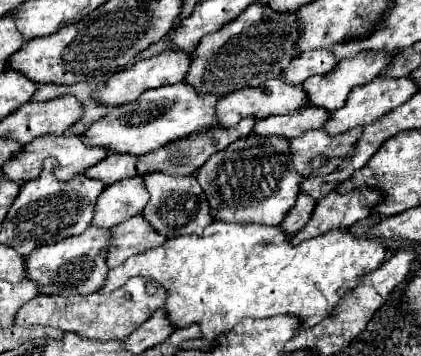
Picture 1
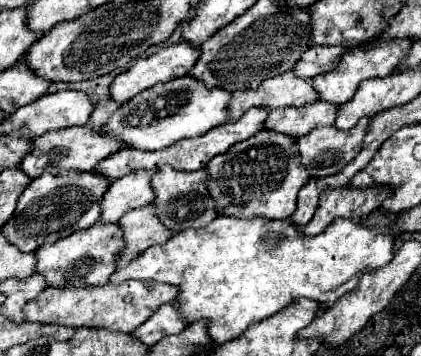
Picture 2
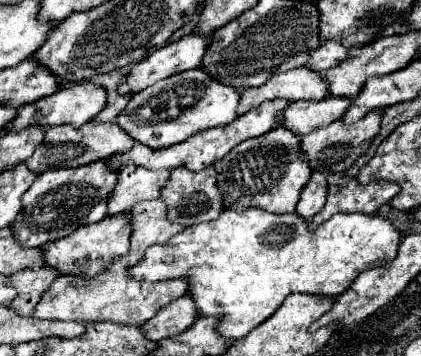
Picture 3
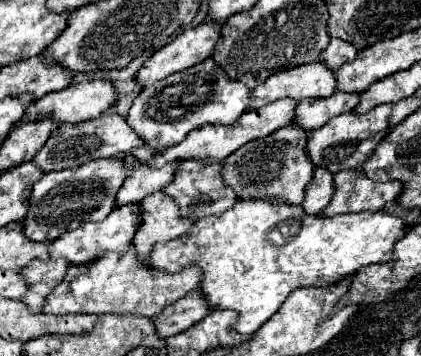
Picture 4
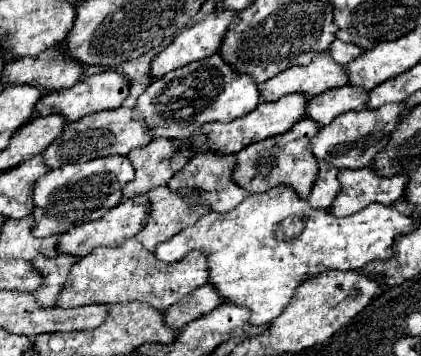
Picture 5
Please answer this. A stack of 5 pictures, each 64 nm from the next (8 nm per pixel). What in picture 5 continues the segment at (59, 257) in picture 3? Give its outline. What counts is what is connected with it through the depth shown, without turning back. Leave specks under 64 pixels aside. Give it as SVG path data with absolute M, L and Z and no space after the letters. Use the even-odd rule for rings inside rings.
M140 194L140 196L134 196L134 198L126 198L118 206L110 208L100 220L84 222L84 224L64 232L60 236L58 248L60 248L60 252L68 252L68 254L74 254L74 256L86 256L96 246L118 244L120 240L126 240L128 236L136 236L144 228L148 214L150 214L150 200L148 200L146 194Z

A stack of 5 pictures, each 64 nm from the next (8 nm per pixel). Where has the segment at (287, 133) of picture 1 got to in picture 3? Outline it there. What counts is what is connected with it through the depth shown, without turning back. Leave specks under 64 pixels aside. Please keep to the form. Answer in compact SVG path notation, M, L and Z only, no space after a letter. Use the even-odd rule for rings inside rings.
M326 96L324 100L298 100L292 102L284 112L284 124L288 130L304 136L312 130L328 126L332 120L338 120L346 114L354 98L346 96Z

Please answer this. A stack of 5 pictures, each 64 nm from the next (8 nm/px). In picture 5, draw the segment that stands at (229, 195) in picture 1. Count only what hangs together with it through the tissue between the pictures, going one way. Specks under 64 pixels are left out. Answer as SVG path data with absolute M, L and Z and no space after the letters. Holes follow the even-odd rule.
M302 118L284 136L272 136L268 140L242 148L236 154L240 164L240 172L236 172L236 180L240 180L240 184L244 184L244 188L248 188L252 194L280 184L290 184L298 196L308 198L312 184L316 182L318 176L318 160L312 154L312 138L318 134L318 130L320 130L318 122L314 122L312 118Z

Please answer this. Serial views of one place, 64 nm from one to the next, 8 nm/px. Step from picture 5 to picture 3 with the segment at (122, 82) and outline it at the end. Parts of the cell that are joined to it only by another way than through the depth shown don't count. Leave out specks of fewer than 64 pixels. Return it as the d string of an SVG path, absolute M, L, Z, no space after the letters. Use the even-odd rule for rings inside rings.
M82 82L82 84L72 84L68 88L60 88L50 96L44 96L36 102L24 104L18 110L18 116L8 124L6 130L22 130L24 126L54 126L54 124L72 124L72 126L80 126L86 124L90 120L94 120L94 116L106 106L106 90L104 86L92 84L92 82Z

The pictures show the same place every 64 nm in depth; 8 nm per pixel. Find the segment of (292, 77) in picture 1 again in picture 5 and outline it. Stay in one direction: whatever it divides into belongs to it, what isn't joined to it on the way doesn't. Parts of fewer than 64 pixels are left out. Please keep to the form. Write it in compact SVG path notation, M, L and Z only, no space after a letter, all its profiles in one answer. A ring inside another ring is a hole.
M334 40L332 42L332 48L330 48L330 54L332 58L338 62L338 64L350 64L354 62L364 50L358 48L356 44L344 44L342 40Z

